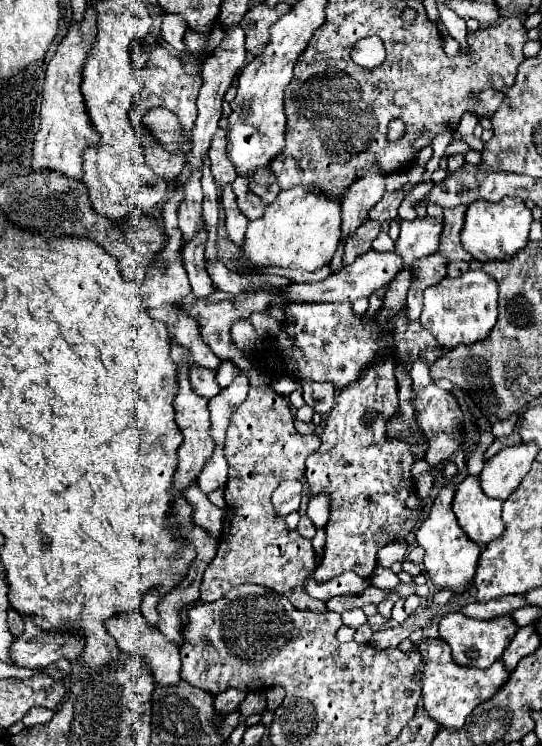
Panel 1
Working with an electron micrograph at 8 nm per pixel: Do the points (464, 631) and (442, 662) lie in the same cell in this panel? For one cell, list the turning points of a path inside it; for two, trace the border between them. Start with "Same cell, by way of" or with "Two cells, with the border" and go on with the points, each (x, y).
Two cells, with the border (438, 637), (449, 644), (453, 660), (458, 665), (485, 669), (492, 666), (496, 661), (501, 660)

